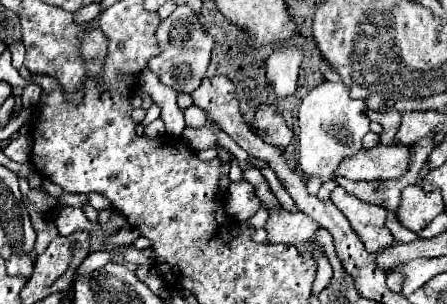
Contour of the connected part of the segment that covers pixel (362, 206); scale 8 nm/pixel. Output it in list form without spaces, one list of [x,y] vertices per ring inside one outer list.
[[[337,186],[331,192],[331,202],[347,216],[347,220],[351,222],[351,228],[357,232],[357,236],[361,238],[361,242],[371,254],[381,252],[391,244],[397,244],[397,240],[385,226],[385,216],[387,216],[385,208],[367,204],[347,194],[341,186]]]

